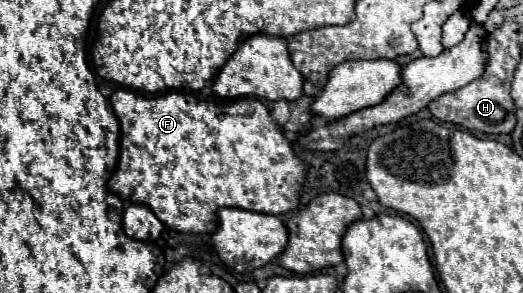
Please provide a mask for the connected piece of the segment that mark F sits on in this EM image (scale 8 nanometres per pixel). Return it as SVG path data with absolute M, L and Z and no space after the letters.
M119 89L111 95L111 107L121 127L121 149L117 169L107 181L107 189L123 201L131 199L131 203L147 205L169 229L181 233L211 233L215 229L215 213L221 207L281 215L299 205L305 165L293 153L281 127L271 119L259 99L215 103L179 91L137 95L129 89Z

